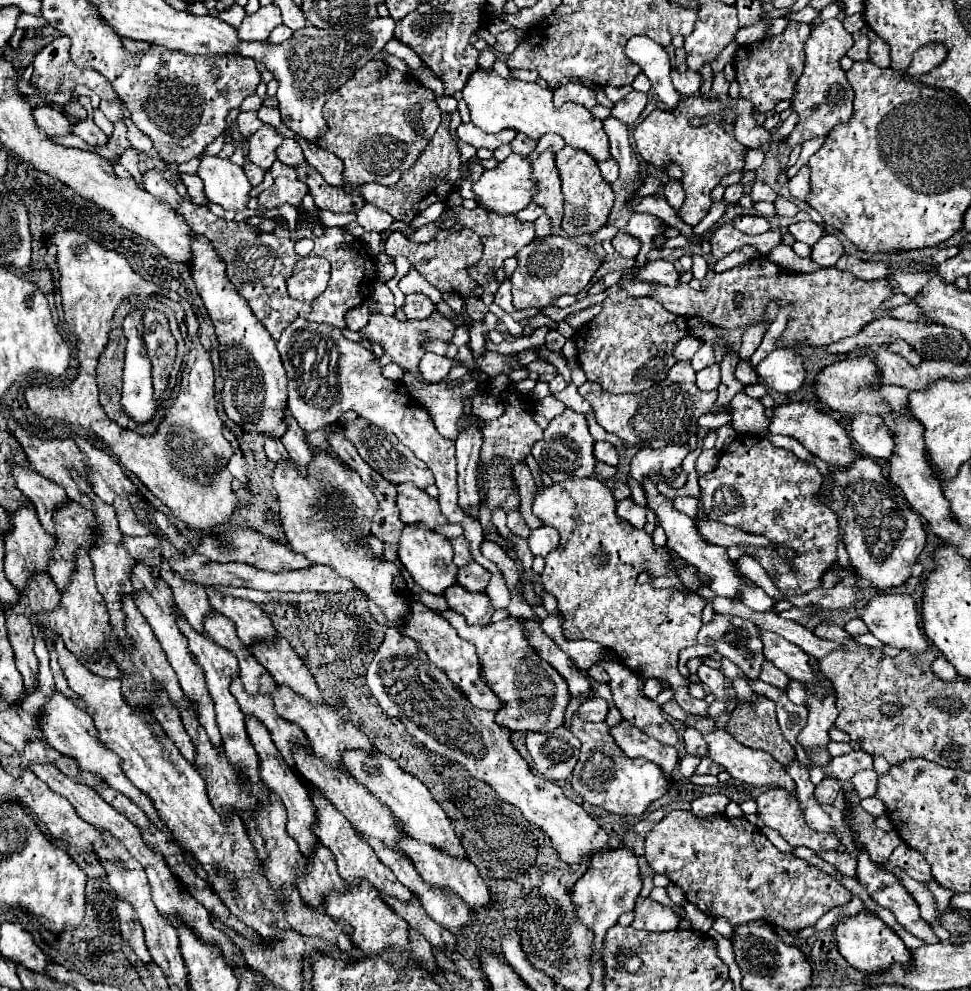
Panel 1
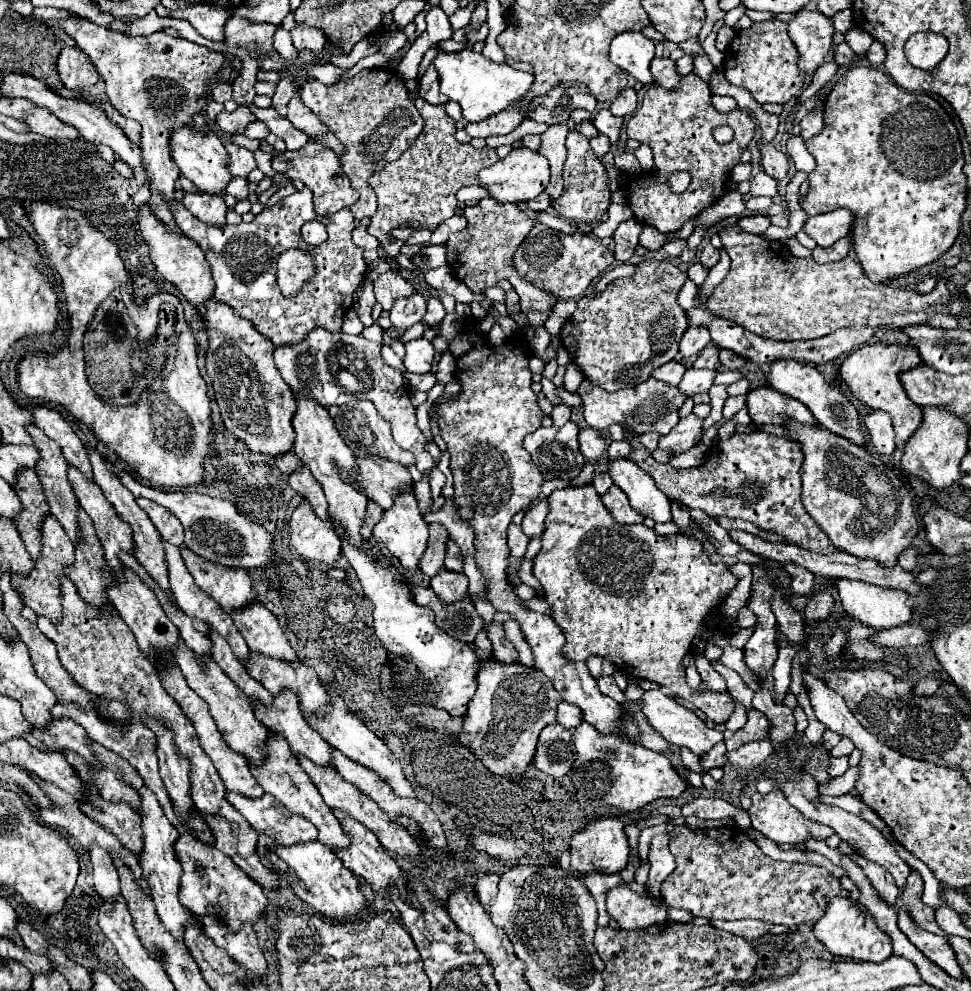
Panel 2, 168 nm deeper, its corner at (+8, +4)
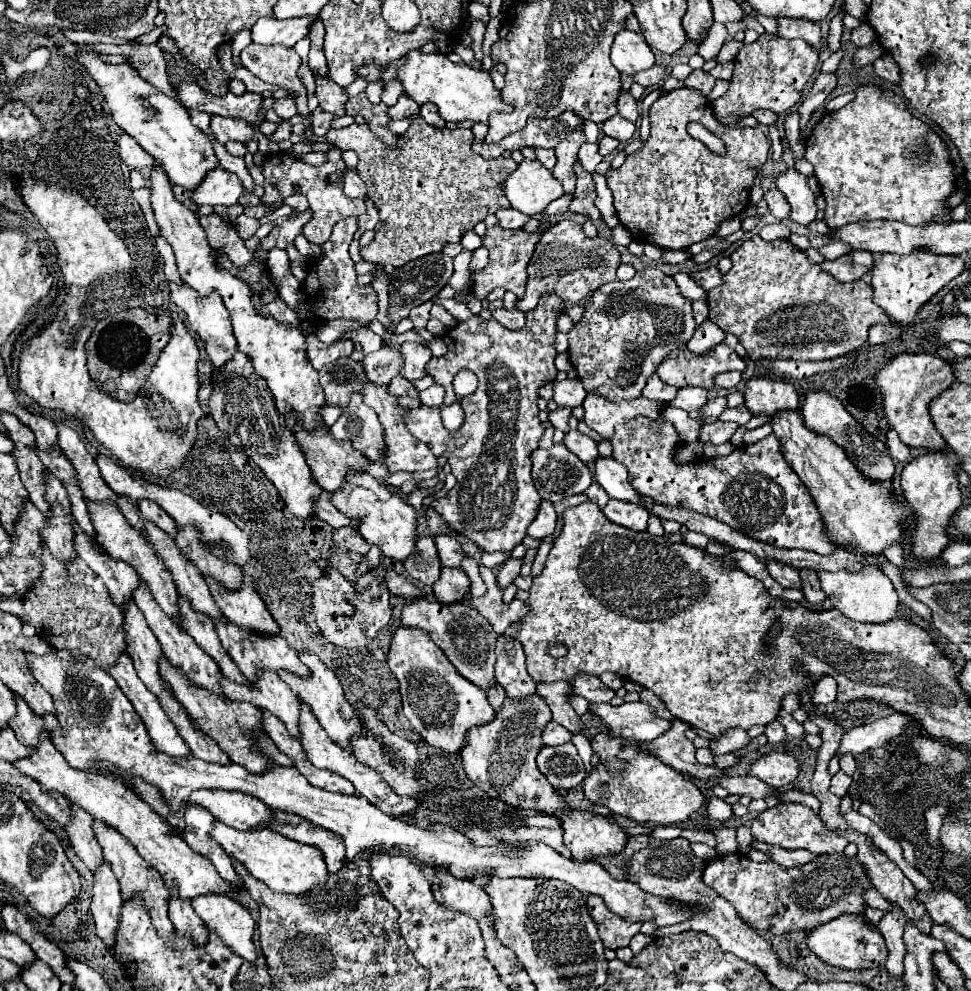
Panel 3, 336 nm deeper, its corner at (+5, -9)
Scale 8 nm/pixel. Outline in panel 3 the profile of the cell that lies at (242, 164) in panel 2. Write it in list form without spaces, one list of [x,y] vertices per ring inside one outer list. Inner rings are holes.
[[[217,167],[205,175],[201,185],[193,189],[189,199],[195,205],[235,205],[241,193],[243,187],[239,177]]]

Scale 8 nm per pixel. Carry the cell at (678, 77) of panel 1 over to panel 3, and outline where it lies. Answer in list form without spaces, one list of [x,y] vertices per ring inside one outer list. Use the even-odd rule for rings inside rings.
[[[653,65],[653,67],[645,69],[645,71],[635,73],[633,75],[633,81],[637,81],[643,87],[655,87],[655,85],[659,85],[663,81],[663,77],[665,77],[665,67]]]

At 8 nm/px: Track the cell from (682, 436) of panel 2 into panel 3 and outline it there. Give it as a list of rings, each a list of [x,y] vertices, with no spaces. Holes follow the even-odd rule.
[[[713,421],[713,423],[703,425],[701,435],[699,435],[699,441],[701,441],[701,443],[711,441],[713,445],[727,443],[737,429],[739,429],[737,423],[731,423],[731,421]]]

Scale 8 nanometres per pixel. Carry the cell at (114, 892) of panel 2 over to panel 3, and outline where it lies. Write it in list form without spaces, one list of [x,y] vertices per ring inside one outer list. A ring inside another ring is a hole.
[[[71,803],[71,809],[73,809],[73,817],[69,819],[67,823],[67,835],[69,835],[69,841],[75,849],[75,853],[79,855],[79,859],[91,869],[95,871],[95,867],[103,861],[103,853],[101,853],[101,847],[97,845],[95,837],[93,837],[93,831],[91,831],[91,823],[93,819],[83,813],[83,809],[77,805],[77,803]]]

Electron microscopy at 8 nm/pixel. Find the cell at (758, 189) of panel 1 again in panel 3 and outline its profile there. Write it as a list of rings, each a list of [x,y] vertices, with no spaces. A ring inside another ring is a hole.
[[[769,189],[769,191],[765,191],[763,199],[767,201],[767,205],[769,205],[769,213],[771,213],[773,217],[777,217],[777,219],[785,219],[785,217],[789,217],[791,205],[789,205],[789,201],[785,199],[785,195],[783,195],[779,189]]]

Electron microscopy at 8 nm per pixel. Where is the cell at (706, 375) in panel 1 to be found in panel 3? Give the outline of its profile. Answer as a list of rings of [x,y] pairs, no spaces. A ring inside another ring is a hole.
[[[683,387],[677,391],[675,399],[669,401],[673,407],[685,409],[685,411],[697,411],[707,403],[707,391],[701,387]]]

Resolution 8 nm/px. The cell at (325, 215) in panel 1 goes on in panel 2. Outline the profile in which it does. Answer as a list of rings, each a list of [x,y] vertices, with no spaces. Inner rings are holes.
[[[368,68],[358,72],[354,78],[342,82],[342,84],[334,84],[334,86],[326,86],[318,80],[310,80],[302,86],[302,102],[318,116],[318,120],[328,128],[330,134],[334,134],[342,144],[344,144],[344,154],[340,156],[342,162],[342,170],[348,176],[352,188],[360,194],[358,202],[350,206],[350,212],[354,214],[356,220],[364,218],[364,216],[372,216],[376,212],[376,196],[374,192],[368,188],[368,176],[372,176],[374,172],[384,170],[386,162],[394,162],[398,160],[408,148],[410,144],[418,138],[418,134],[422,132],[422,116],[414,106],[414,100],[410,98],[408,88],[404,86],[404,80],[398,76],[398,72],[394,68]]]

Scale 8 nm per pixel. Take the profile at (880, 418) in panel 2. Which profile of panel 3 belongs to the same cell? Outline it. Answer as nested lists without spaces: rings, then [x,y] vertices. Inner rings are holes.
[[[893,429],[887,431],[887,447],[889,447],[889,455],[893,457],[893,461],[903,463],[911,459],[911,449],[899,439],[899,435]]]

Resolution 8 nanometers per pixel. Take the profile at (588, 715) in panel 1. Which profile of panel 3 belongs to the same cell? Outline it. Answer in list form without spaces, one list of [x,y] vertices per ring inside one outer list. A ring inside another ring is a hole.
[[[549,721],[549,723],[545,725],[543,733],[541,733],[543,745],[551,745],[551,747],[563,745],[563,743],[571,741],[571,737],[573,737],[573,733],[571,733],[571,731],[565,731],[565,727],[557,725],[555,721]]]

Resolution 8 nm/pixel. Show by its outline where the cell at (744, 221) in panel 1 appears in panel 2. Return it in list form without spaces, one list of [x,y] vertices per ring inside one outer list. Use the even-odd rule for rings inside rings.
[[[762,214],[742,216],[742,218],[738,220],[738,226],[740,226],[744,232],[750,232],[750,234],[762,234],[762,232],[770,226],[770,218],[768,218],[768,216],[762,216]]]

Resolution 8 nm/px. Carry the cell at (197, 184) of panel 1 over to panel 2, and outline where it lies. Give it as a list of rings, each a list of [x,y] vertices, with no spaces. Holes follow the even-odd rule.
[[[184,192],[182,204],[184,204],[198,220],[204,220],[206,224],[214,224],[214,226],[222,226],[222,224],[224,224],[224,216],[226,216],[226,210],[228,210],[228,208],[226,208],[222,196]]]

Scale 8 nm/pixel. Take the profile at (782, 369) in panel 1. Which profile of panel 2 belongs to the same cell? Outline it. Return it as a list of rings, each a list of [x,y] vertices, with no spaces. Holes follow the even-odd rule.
[[[774,360],[770,364],[770,370],[764,374],[764,380],[770,388],[786,394],[786,396],[792,396],[796,400],[800,400],[802,404],[808,406],[808,410],[814,414],[814,418],[830,432],[838,434],[838,436],[844,436],[856,444],[864,444],[866,438],[864,438],[864,428],[862,428],[862,422],[858,418],[858,412],[856,408],[850,404],[850,400],[838,390],[838,388],[832,388],[826,384],[824,376],[810,364],[804,364],[804,362],[798,362],[798,360]]]

